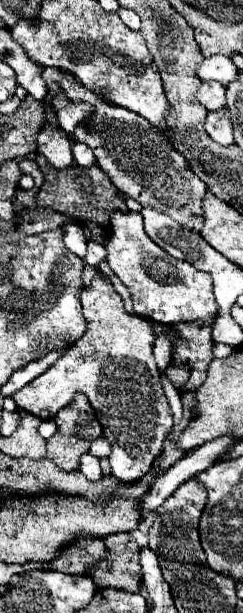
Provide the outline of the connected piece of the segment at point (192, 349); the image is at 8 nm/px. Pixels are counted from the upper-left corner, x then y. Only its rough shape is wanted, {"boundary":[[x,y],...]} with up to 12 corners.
{"boundary":[[203,322],[171,324],[179,340],[171,364],[189,368],[179,392],[203,384],[213,360],[211,326]]}

